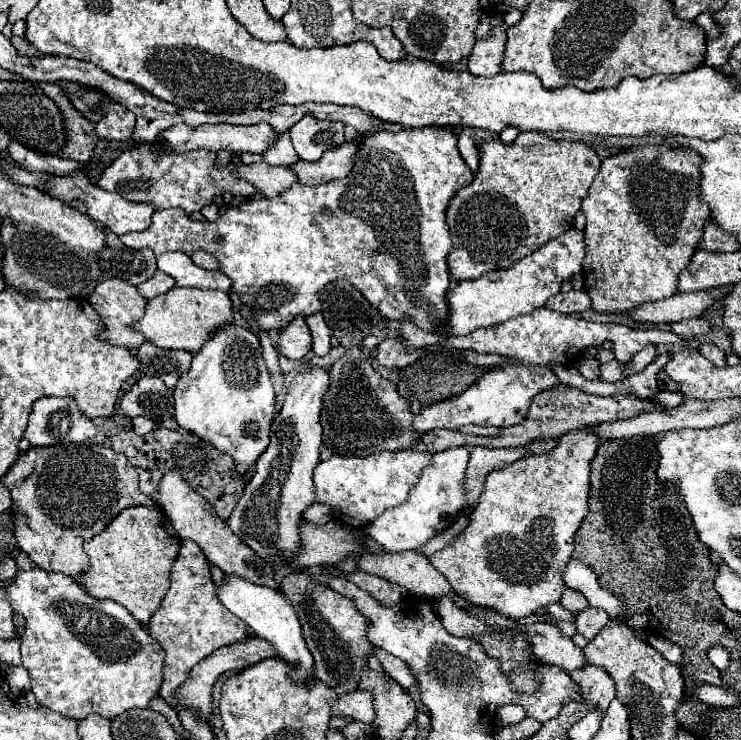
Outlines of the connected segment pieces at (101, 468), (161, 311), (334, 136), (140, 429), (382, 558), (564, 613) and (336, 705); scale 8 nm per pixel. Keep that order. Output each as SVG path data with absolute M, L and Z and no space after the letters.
M57 444L29 448L19 454L1 478L13 498L13 524L17 546L43 570L77 578L89 564L83 542L99 534L121 510L129 506L155 506L139 492L137 470L129 460L105 444Z
M175 286L167 294L149 300L145 316L139 322L135 322L133 328L143 332L145 338L159 348L199 352L213 332L231 322L235 322L235 316L233 316L233 302L227 292Z
M303 116L291 128L291 140L301 160L315 162L323 156L325 150L339 146L345 138L345 124L317 120L313 116Z
M137 416L137 418L133 418L133 432L135 432L135 434L143 436L143 434L151 432L153 428L155 428L155 422L153 422L151 418L147 418L147 416Z
M381 552L377 556L365 556L359 562L367 564L367 572L399 584L421 598L439 600L441 596L455 594L445 576L419 552Z
M549 604L547 606L547 612L551 614L551 616L555 616L557 620L571 620L571 622L575 622L575 614L573 612L569 612L569 610L565 610L561 604Z
M355 690L347 696L339 696L333 702L333 716L349 716L353 720L371 724L375 720L373 710L373 692L369 690Z

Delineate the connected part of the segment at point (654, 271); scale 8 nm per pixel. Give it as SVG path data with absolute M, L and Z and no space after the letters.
M645 144L645 146L637 146L637 148L629 148L625 152L619 152L615 156L609 156L601 162L601 170L597 174L597 178L593 180L587 198L583 200L583 214L587 218L587 226L585 226L585 258L583 258L583 290L591 296L591 308L595 312L603 312L603 314L625 314L635 310L637 306L645 304L645 302L657 302L663 298L669 298L673 294L677 294L677 282L679 282L679 272L689 264L697 242L701 240L703 234L703 226L709 220L711 212L707 208L707 204L699 202L699 156L691 152L681 152L681 150L673 150L665 144Z

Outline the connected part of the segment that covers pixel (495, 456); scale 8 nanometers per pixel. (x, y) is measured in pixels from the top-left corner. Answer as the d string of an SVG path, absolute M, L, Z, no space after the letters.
M477 446L471 450L471 460L465 476L465 486L467 486L467 502L469 508L477 504L477 498L483 492L483 482L487 472L509 466L521 458L529 456L529 450L523 446L511 446L511 448L483 448Z

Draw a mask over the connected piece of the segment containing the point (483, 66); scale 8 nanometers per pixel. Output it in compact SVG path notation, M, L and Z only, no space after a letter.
M493 18L493 34L487 40L479 40L469 56L469 72L475 76L495 76L501 72L501 58L505 52L505 24L501 18Z

